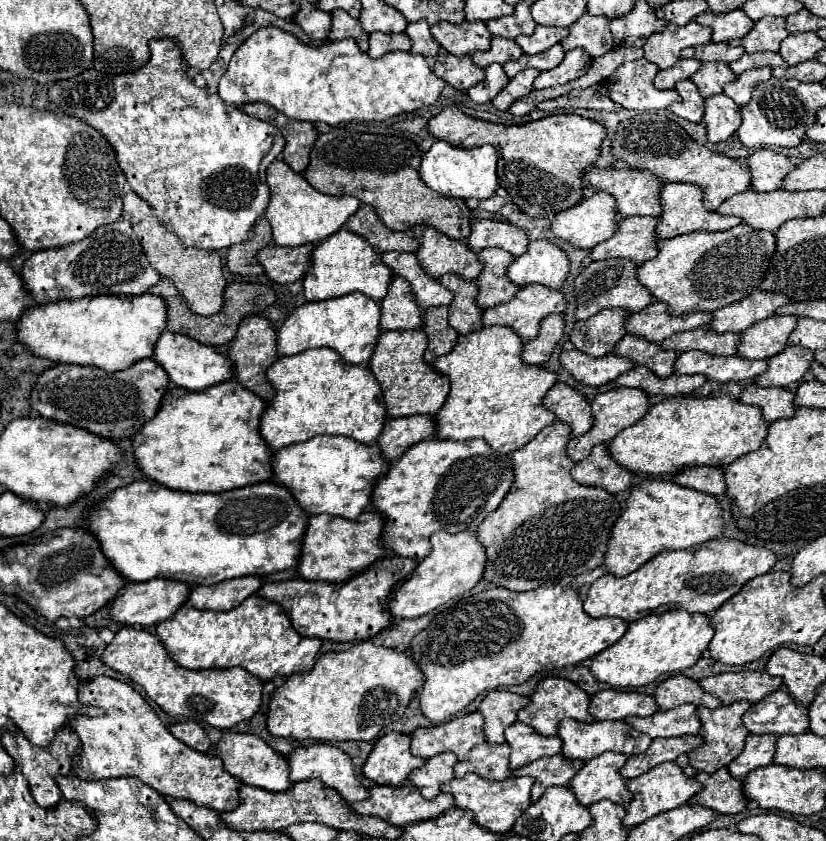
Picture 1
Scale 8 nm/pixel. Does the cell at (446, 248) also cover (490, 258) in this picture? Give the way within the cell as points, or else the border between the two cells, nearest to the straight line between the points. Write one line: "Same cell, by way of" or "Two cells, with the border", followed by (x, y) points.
Two cells, with the border (475, 281), (478, 278), (478, 275), (480, 275), (480, 273), (482, 272), (482, 263), (478, 261), (477, 252)

